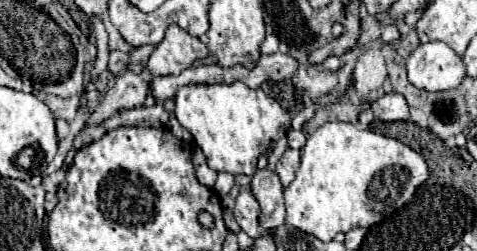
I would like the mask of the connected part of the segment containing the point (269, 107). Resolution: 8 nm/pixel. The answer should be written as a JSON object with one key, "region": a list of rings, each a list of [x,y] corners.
{"region":[[[243,83],[181,87],[175,97],[175,117],[195,137],[195,143],[207,157],[207,165],[231,175],[253,175],[257,159],[269,143],[281,139],[291,125],[291,115],[275,99]]]}

